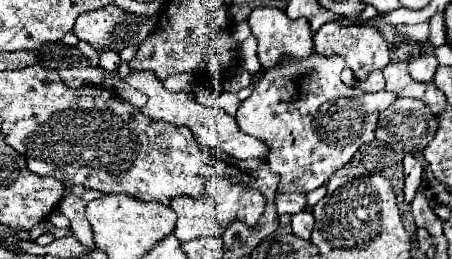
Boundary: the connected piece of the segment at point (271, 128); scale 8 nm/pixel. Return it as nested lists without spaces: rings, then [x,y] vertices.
[[[316,51],[306,61],[282,61],[282,65],[264,71],[252,95],[242,101],[236,113],[238,127],[240,131],[264,141],[270,149],[270,171],[280,175],[278,193],[310,193],[326,185],[326,181],[352,159],[360,145],[374,139],[378,113],[396,101],[396,95],[388,91],[362,93],[360,89],[346,87],[340,79],[342,65],[342,59],[328,59]]]

